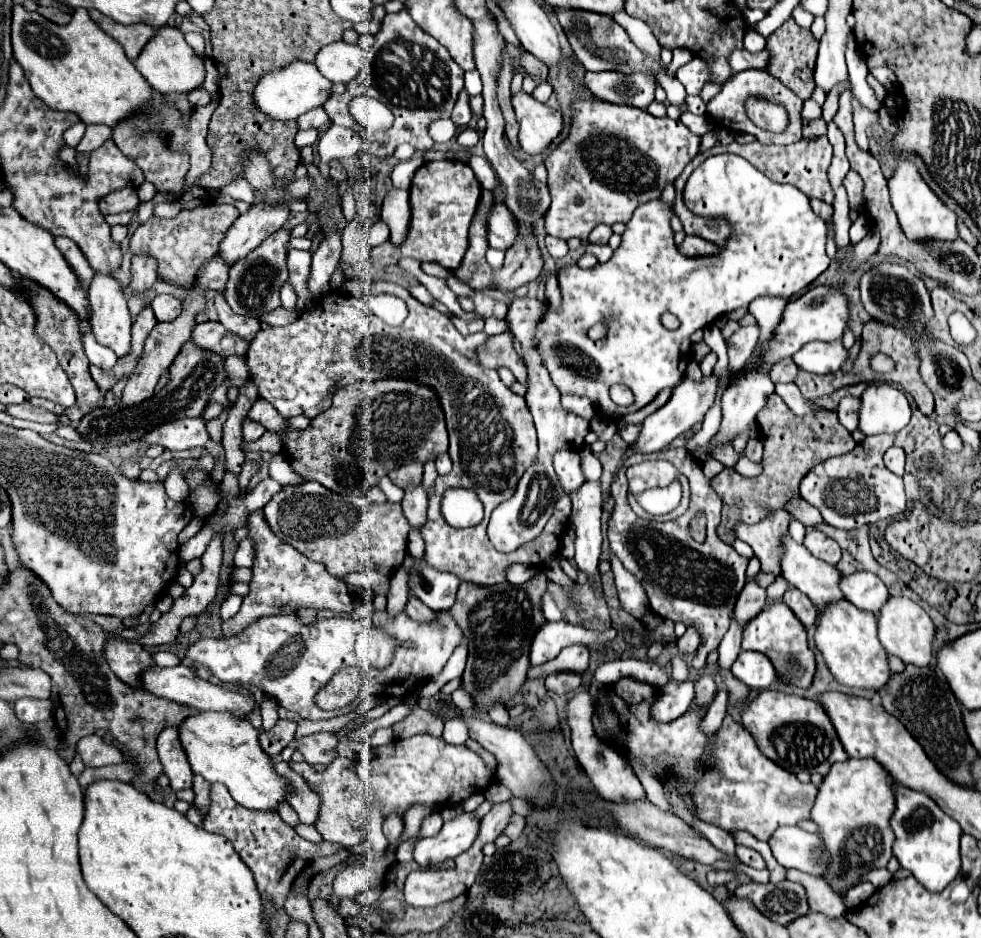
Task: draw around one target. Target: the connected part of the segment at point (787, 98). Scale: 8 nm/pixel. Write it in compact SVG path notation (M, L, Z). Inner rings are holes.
M744 70L744 72L734 74L722 86L722 92L708 102L708 116L712 116L714 122L720 128L726 128L726 130L732 130L732 132L748 132L748 134L754 134L762 144L784 146L802 139L802 121L800 117L802 104L804 104L804 100L800 100L788 86L784 86L778 78L770 76L766 70ZM748 98L764 98L764 100L770 100L774 104L784 106L786 112L788 112L788 126L786 130L783 133L777 134L758 128L748 118L748 114L746 114L746 102L748 102Z

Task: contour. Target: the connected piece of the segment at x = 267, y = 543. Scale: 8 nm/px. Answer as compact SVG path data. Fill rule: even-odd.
M254 510L248 516L246 526L248 526L248 538L254 542L254 550L256 550L250 592L248 596L244 596L238 614L222 622L224 636L238 634L244 626L248 626L248 622L254 622L264 614L280 614L282 608L300 610L302 606L314 606L314 608L330 608L344 614L352 612L354 598L348 586L342 580L330 576L322 564L308 560L296 548L280 542L280 538L272 534L262 510Z

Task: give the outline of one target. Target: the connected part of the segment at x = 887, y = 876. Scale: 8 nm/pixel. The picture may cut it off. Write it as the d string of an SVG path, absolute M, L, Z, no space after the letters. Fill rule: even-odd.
M873 868L870 872L867 872L864 876L862 876L858 884L868 881L871 882L876 888L880 888L892 879L893 875L887 868Z

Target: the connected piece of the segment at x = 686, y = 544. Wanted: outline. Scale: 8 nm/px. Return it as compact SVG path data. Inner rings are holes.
M686 448L662 450L658 458L670 460L684 476L688 476L690 492L692 492L690 508L686 510L684 516L672 522L654 522L654 520L650 522L650 520L638 518L626 500L628 484L624 476L628 466L640 462L640 456L634 454L624 462L624 466L616 472L610 484L614 510L608 520L608 542L610 542L612 552L624 564L624 568L630 570L642 582L650 608L656 614L660 614L662 618L672 618L674 622L684 622L686 626L696 626L702 638L702 646L698 648L698 654L692 660L692 666L700 670L706 664L708 652L718 648L722 636L728 632L730 612L734 608L734 602L740 590L746 584L748 558L740 556L732 546L728 546L726 542L718 538L716 528L720 524L722 498L710 486L710 480L704 476L700 462ZM698 510L704 510L708 518L708 536L704 544L698 544L688 536L688 522Z

